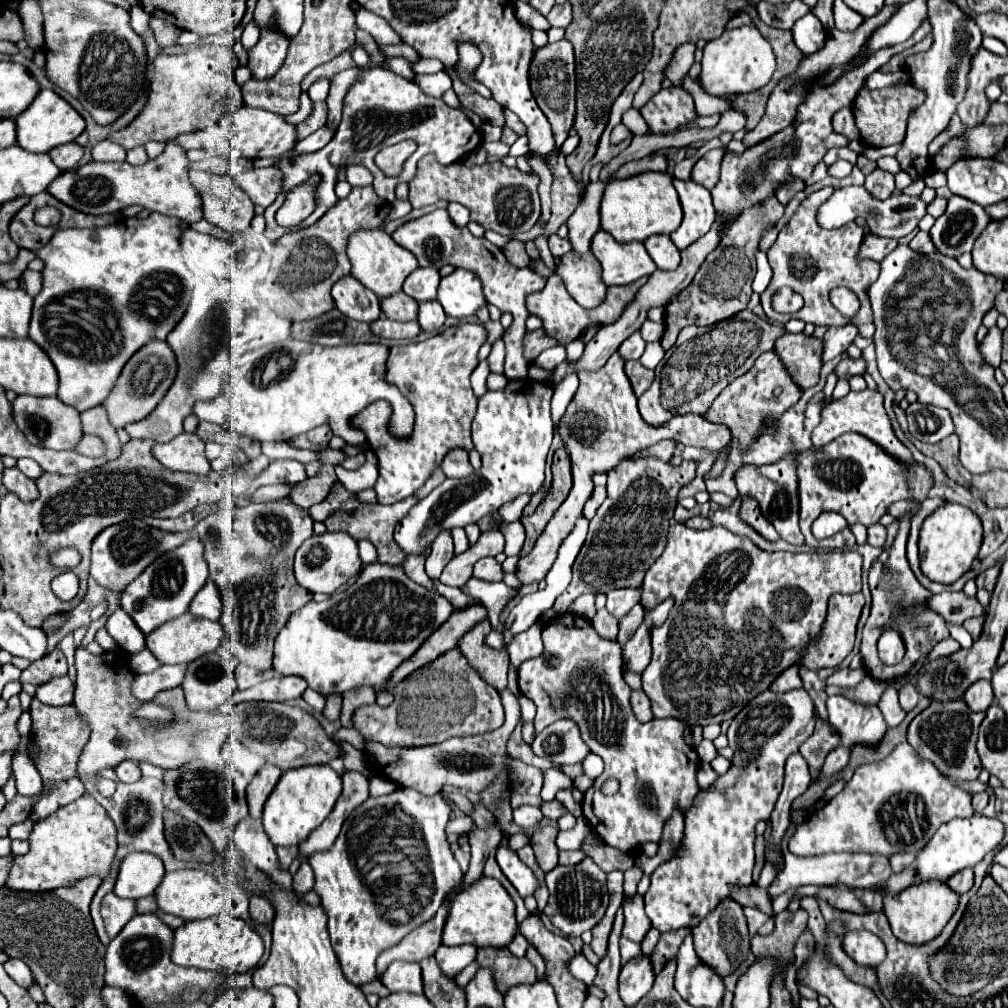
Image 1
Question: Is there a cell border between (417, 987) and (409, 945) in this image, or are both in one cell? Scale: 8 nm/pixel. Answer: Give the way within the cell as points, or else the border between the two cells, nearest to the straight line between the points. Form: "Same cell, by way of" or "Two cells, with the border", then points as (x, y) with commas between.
Two cells, with the border (379, 977), (382, 976), (382, 974), (387, 970), (387, 967), (391, 963), (394, 963), (396, 960), (405, 960), (406, 962), (420, 963)

